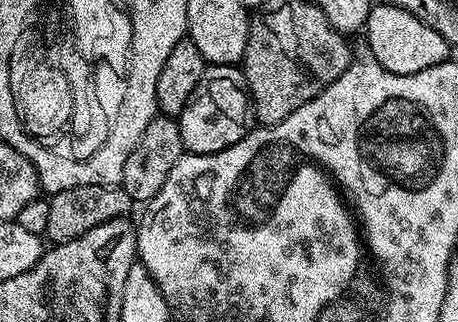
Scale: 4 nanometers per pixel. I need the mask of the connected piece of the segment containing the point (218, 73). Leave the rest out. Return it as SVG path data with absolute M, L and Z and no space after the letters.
M208 65L178 120L182 143L187 152L217 153L241 141L254 128L252 99L248 95L243 68L235 65Z

